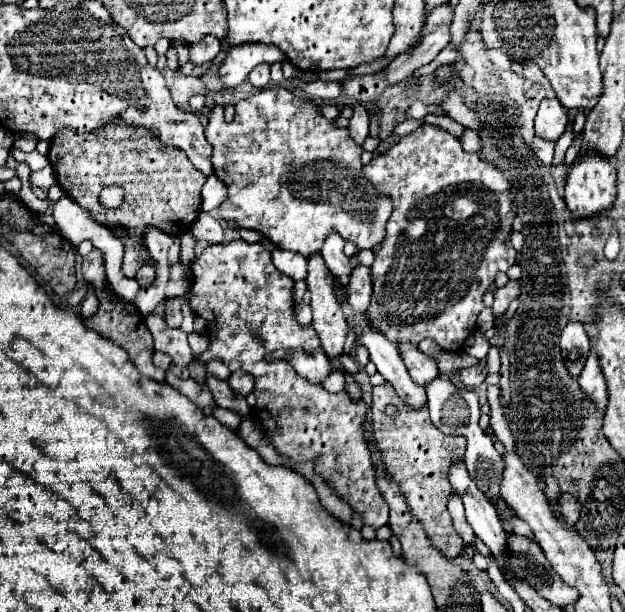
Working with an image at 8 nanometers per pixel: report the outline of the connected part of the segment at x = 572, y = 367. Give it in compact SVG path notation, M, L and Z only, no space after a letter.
M569 321L567 327L561 331L561 353L571 377L579 379L579 373L583 371L589 357L589 337L583 329L583 323Z

